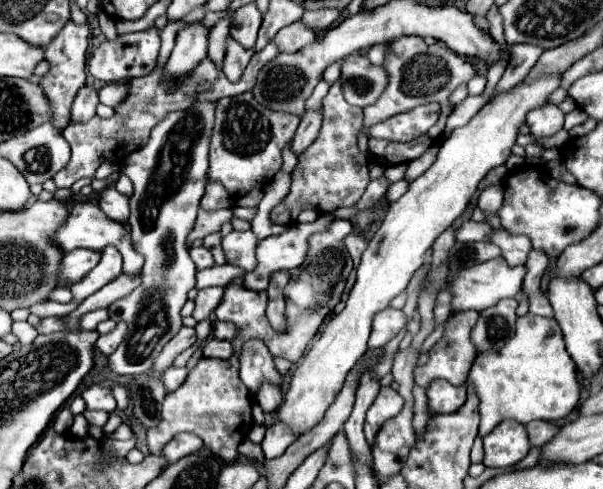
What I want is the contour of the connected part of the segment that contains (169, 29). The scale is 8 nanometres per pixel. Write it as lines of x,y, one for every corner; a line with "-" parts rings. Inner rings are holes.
170,22
166,24
160,32
160,38
162,38
162,48
160,48
160,58
158,58
158,66
164,66
172,48
174,48
174,40
176,40
176,34
178,30
184,26
184,22

